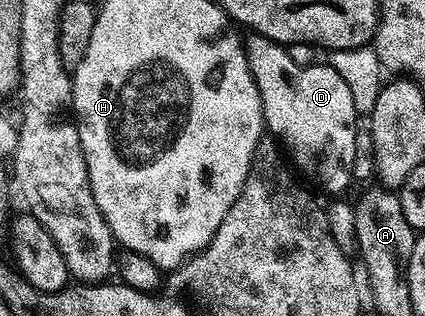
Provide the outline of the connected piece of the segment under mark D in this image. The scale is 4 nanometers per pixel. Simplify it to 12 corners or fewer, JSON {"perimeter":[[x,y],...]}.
{"perimeter":[[244,42],[265,129],[330,196],[350,186],[360,115],[329,64]]}

